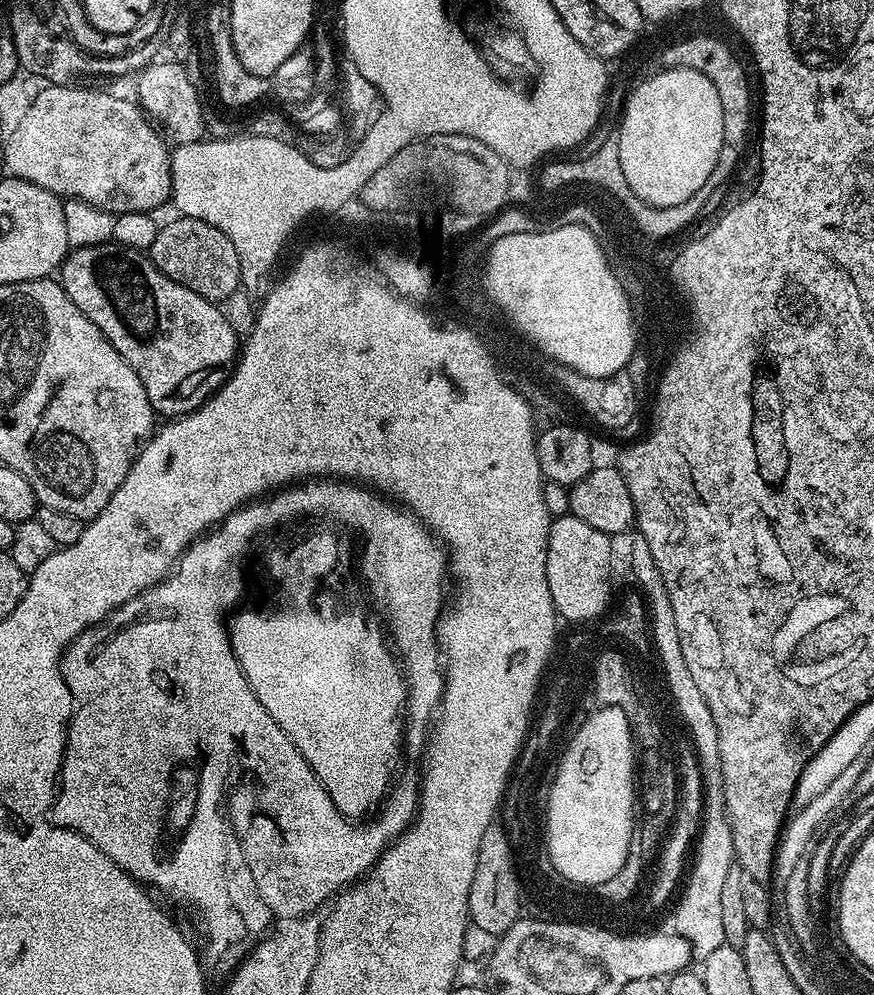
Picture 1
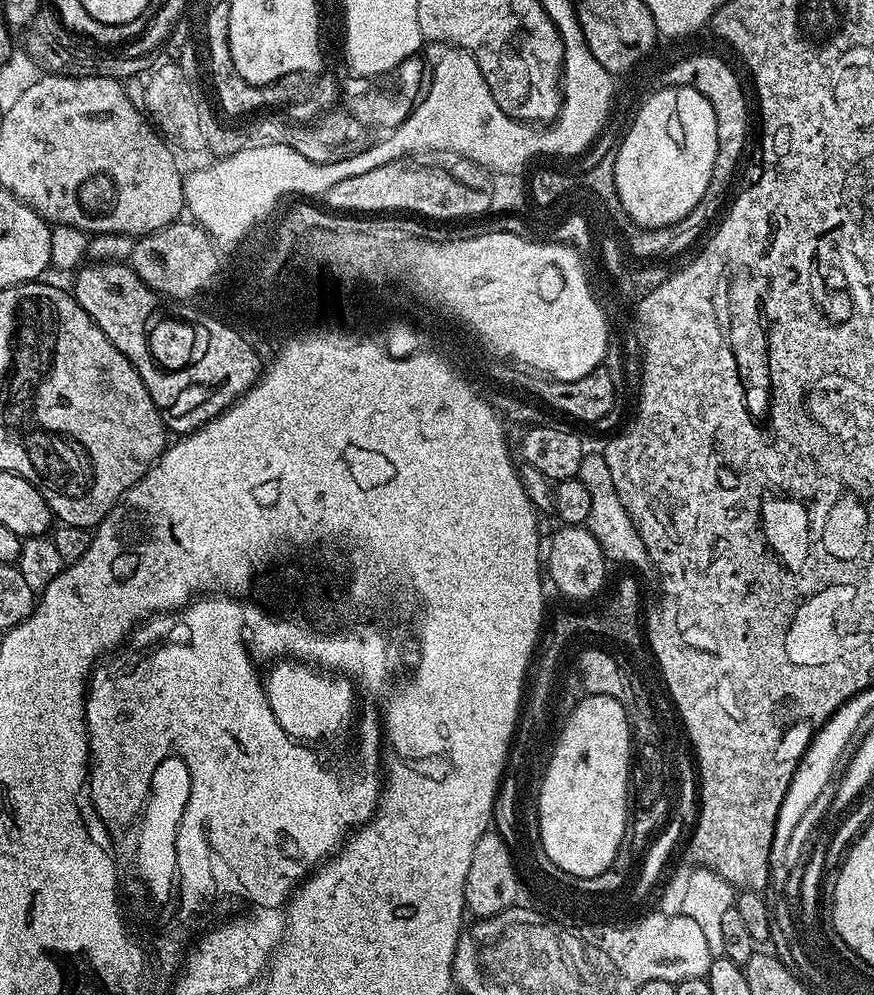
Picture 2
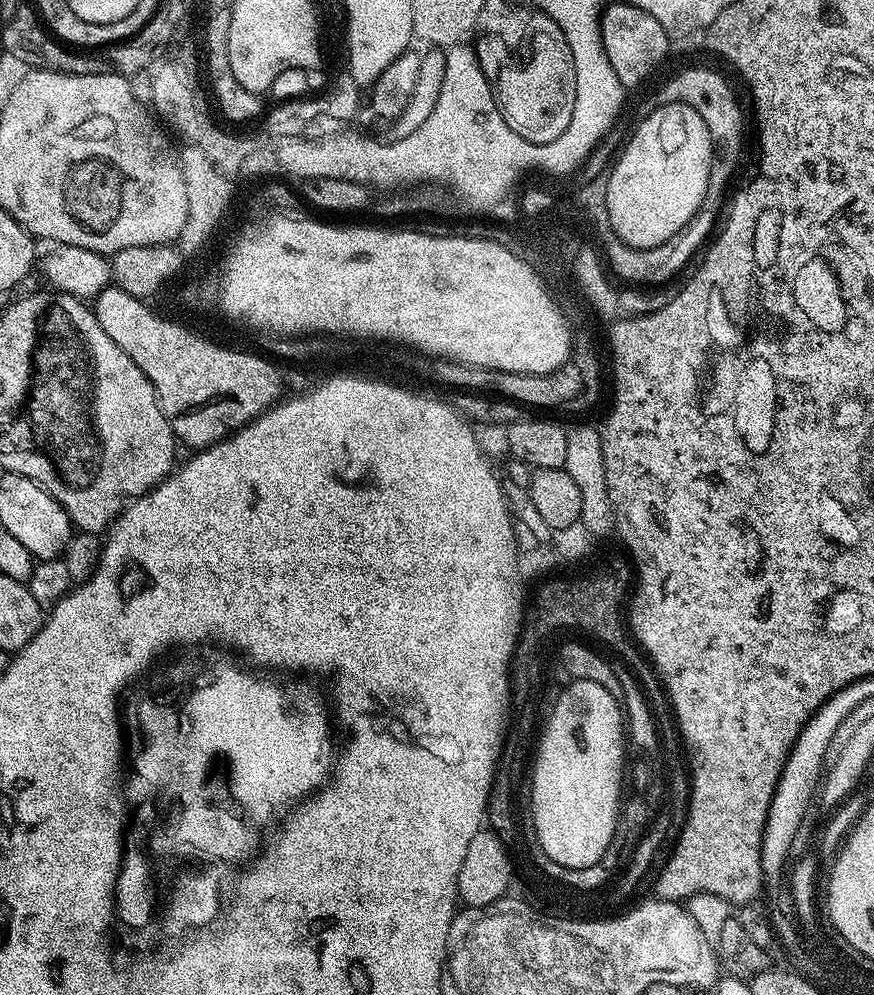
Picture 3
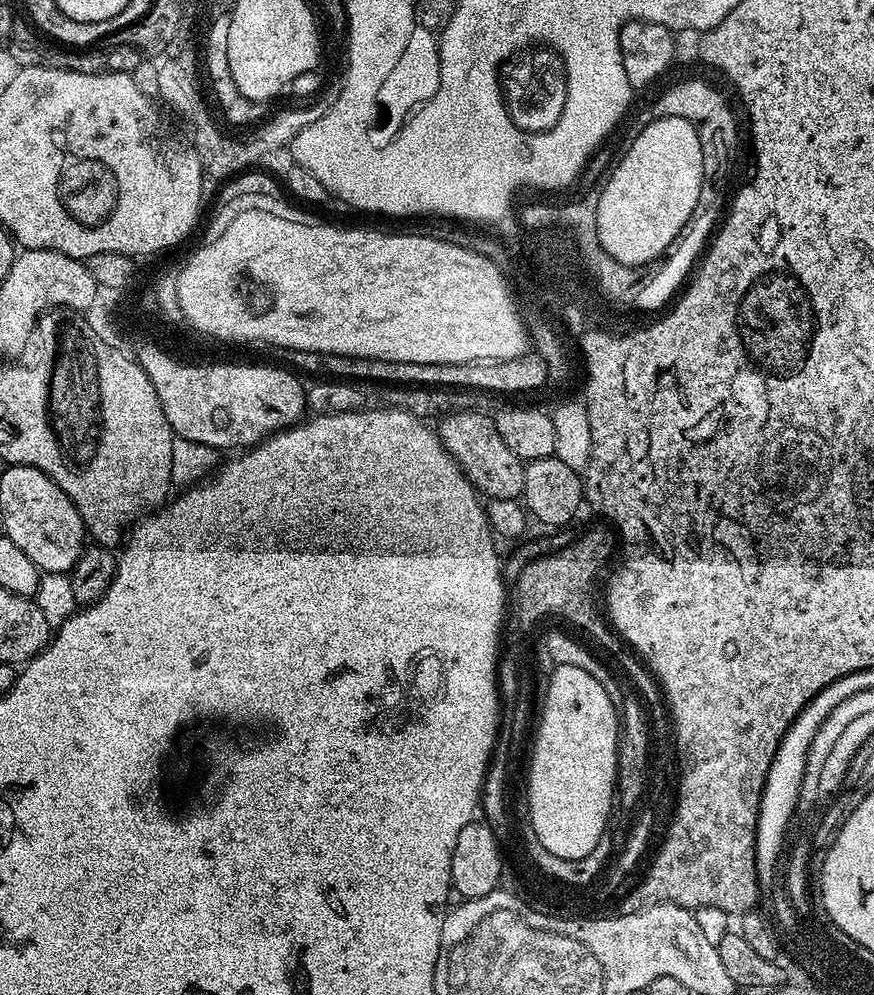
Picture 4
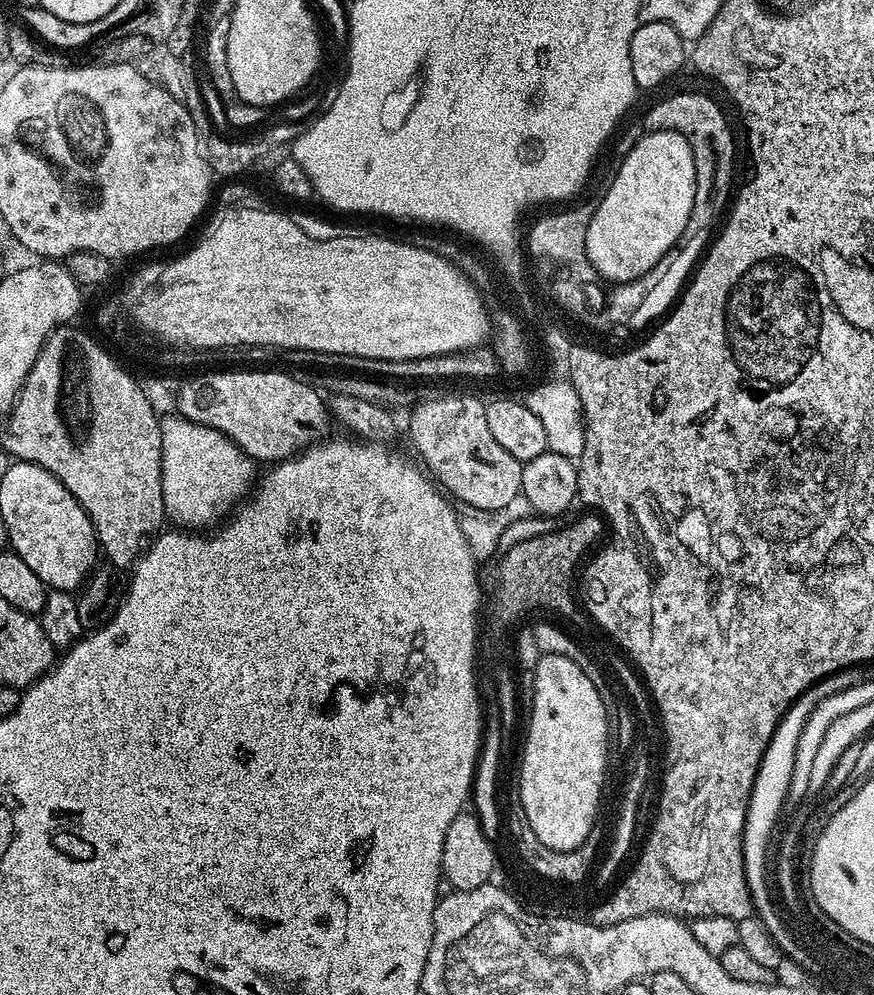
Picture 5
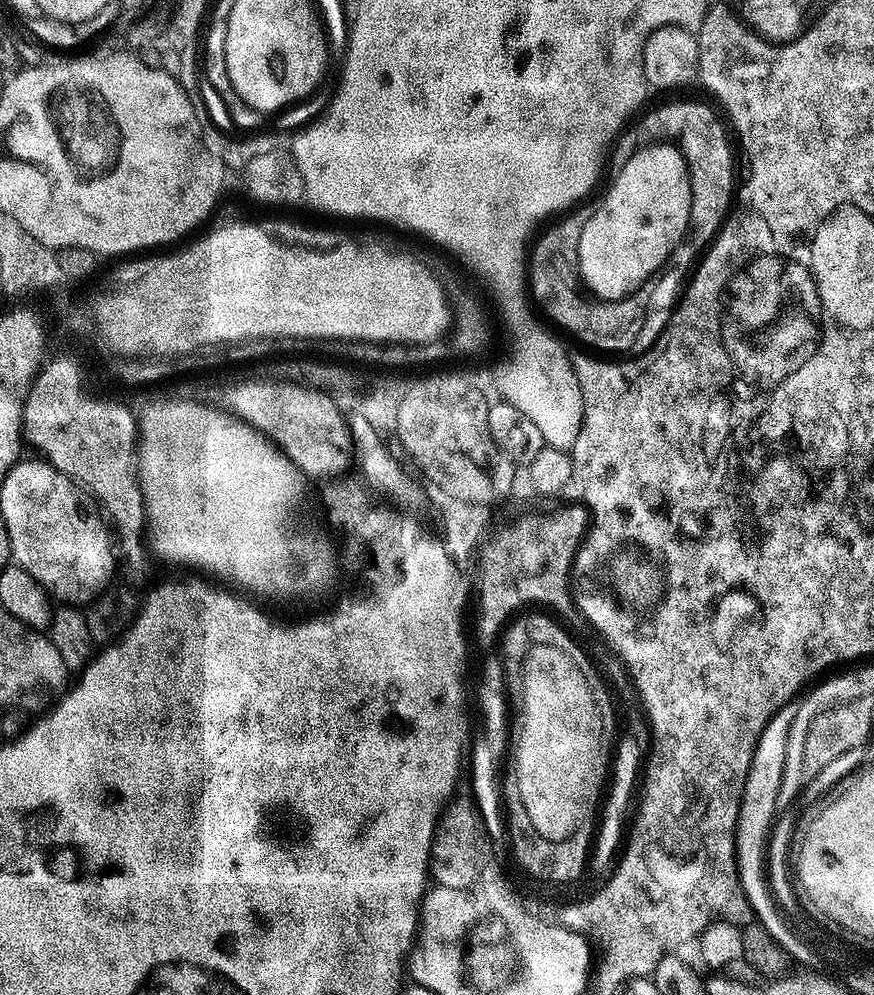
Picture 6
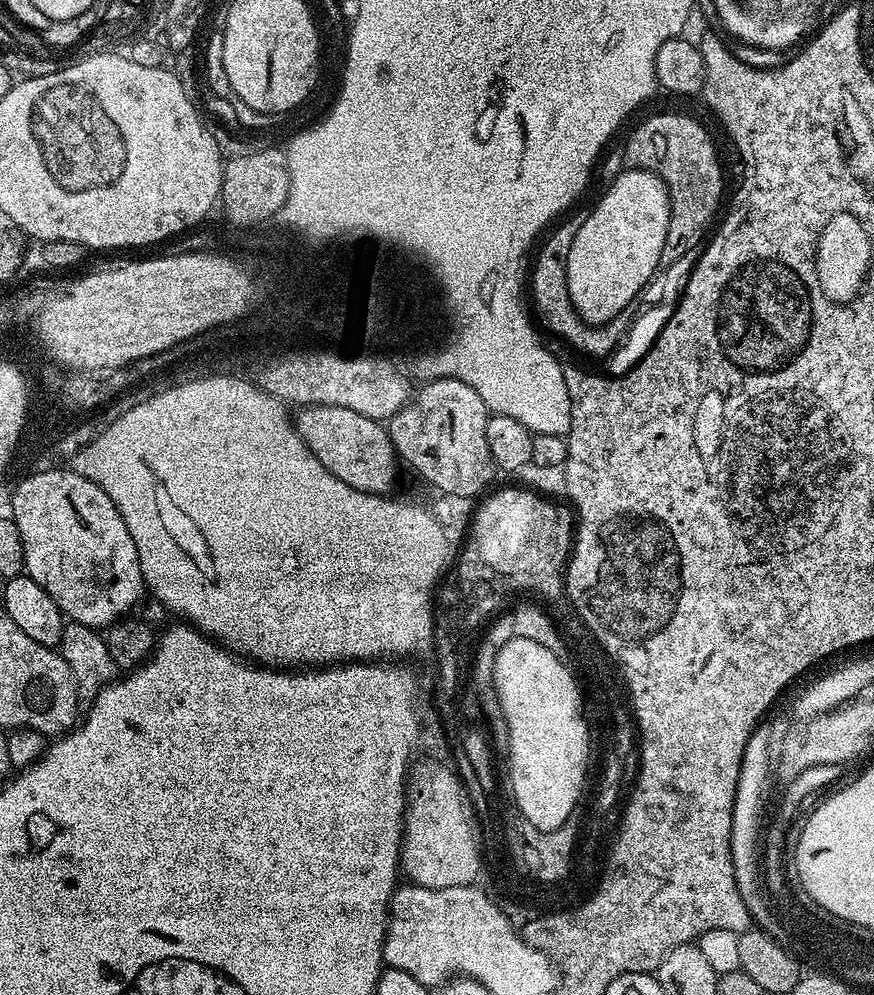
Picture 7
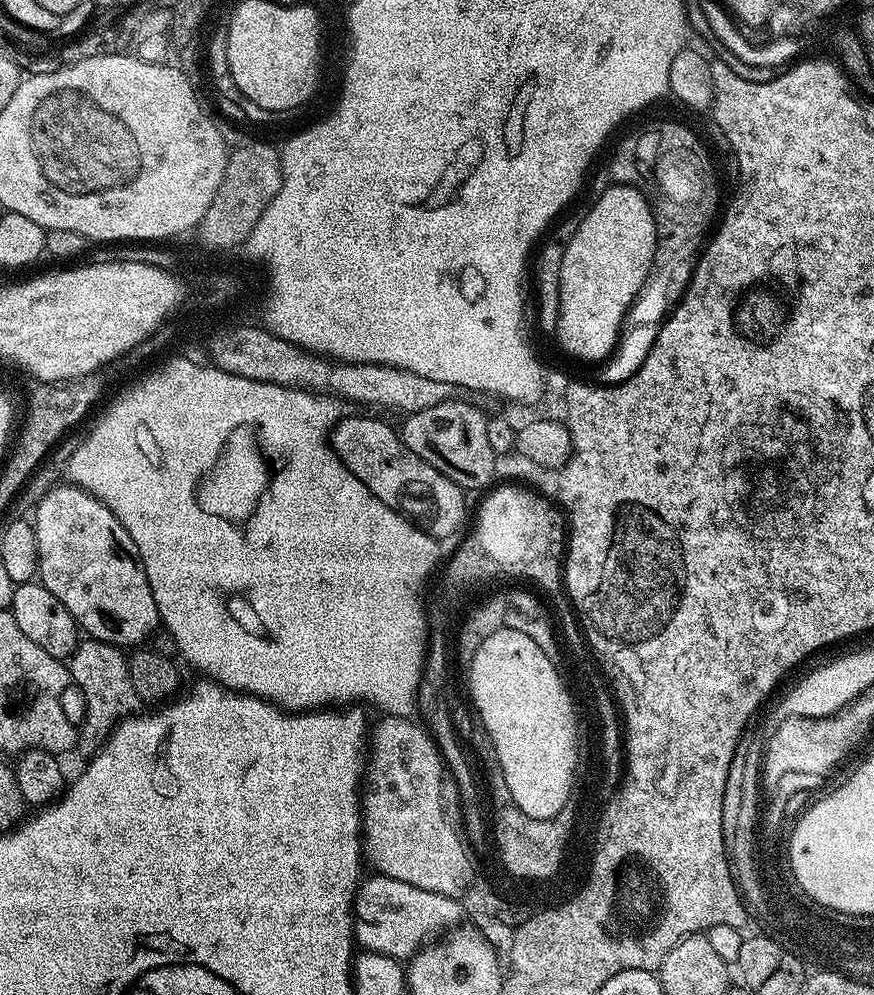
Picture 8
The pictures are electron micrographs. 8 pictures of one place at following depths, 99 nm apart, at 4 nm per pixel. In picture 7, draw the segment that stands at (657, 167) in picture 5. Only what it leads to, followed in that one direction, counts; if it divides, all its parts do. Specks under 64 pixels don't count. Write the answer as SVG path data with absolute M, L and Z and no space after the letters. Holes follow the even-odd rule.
M629 167L627 171L618 173L605 190L604 197L596 200L590 218L579 227L574 237L566 262L569 296L585 323L595 326L610 322L620 313L627 313L636 295L651 285L662 264L656 256L660 256L664 228L668 228L668 200L664 200L664 188L660 188L660 180L656 180L647 168Z

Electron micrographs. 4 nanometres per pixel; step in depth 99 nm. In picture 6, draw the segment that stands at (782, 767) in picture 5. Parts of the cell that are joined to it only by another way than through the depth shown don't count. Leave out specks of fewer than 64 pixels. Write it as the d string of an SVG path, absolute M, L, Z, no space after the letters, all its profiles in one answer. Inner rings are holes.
M750 766L742 794L740 817L736 823L736 865L740 867L742 890L750 902L753 913L759 916L760 923L774 938L774 942L778 942L778 946L787 950L793 961L799 962L802 958L806 958L806 950L800 948L800 944L796 944L796 940L792 940L792 936L788 936L788 932L784 932L784 927L776 920L771 908L766 903L767 896L764 892L764 885L760 882L759 874L761 840L764 837L764 829L767 828L769 818L775 820L778 815L776 799L778 798L778 786L782 786L784 770L783 768L754 768Z

